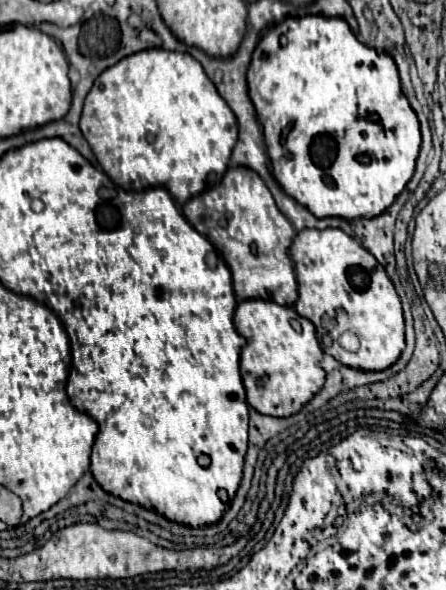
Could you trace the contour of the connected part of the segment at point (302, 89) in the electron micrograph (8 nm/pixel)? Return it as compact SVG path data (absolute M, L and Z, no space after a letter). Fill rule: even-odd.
M305 16L305 18L287 18L279 24L275 24L273 28L267 30L267 34L261 38L261 42L257 44L255 52L253 52L253 60L247 72L247 80L249 80L249 96L255 104L257 110L257 118L263 126L263 134L265 134L265 142L267 142L267 154L271 160L271 168L273 168L273 176L277 178L277 182L281 184L281 188L295 198L297 202L301 202L301 206L305 206L311 214L315 214L317 218L329 218L329 216L339 216L345 220L353 220L353 218L375 218L377 214L383 214L395 200L397 196L405 190L409 178L413 176L415 170L415 160L419 154L419 146L421 146L421 132L419 132L419 120L413 112L413 108L409 106L403 90L401 90L401 82L399 82L399 72L397 66L393 62L393 58L385 52L377 52L365 44L361 44L349 24L343 18L325 18L325 16Z

